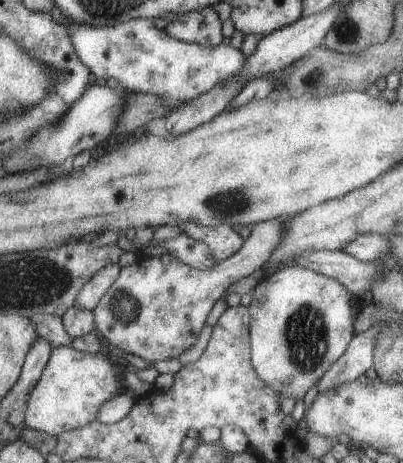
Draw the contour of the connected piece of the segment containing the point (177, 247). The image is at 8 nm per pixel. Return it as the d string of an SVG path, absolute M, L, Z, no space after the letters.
M186 233L168 240L162 247L171 250L170 255L178 258L180 262L201 271L210 270L211 267L219 263L215 260L215 256L211 253L211 248L206 243L195 241Z

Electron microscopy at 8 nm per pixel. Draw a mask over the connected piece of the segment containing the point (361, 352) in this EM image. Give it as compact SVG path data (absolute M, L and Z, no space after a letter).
M372 326L367 331L355 333L346 352L325 372L319 380L319 392L353 381L372 368L374 343L379 327Z

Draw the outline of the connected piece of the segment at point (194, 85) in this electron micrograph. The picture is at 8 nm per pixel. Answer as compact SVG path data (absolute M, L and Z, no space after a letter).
M60 7L54 8L52 14L63 24L75 42L75 48L81 61L98 79L116 78L121 86L132 93L153 94L160 97L169 108L169 114L182 103L193 100L199 94L213 89L218 83L229 81L230 77L241 73L246 56L230 43L213 47L187 43L172 38L164 29L157 29L152 19L137 18L112 26L90 26L74 22Z

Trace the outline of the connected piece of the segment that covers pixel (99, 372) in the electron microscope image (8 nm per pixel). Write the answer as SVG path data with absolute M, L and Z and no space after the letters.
M64 345L53 350L45 375L40 379L32 393L27 410L27 426L59 437L65 432L81 429L96 420L100 406L110 400L118 392L118 373L115 364L101 353L86 354L76 350L74 345Z

